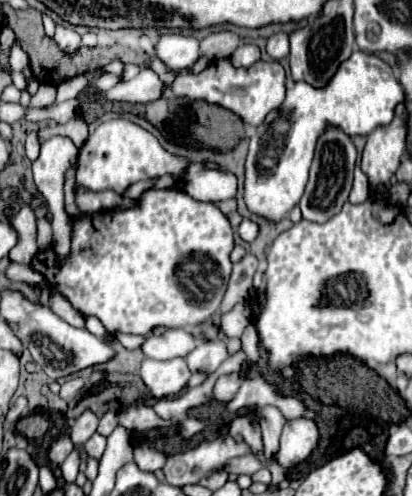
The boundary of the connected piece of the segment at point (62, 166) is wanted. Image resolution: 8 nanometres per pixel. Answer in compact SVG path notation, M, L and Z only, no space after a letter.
M53 136L49 140L45 140L41 144L41 152L39 152L39 158L32 163L32 172L35 176L35 184L39 188L39 192L47 198L49 202L49 208L51 212L55 214L53 220L61 220L65 218L65 208L63 208L63 184L65 184L65 172L77 164L77 156L79 156L79 150L75 148L75 144L65 138L65 136Z

